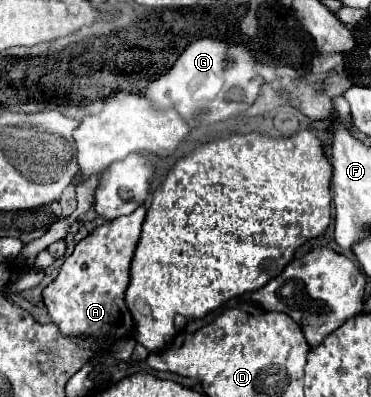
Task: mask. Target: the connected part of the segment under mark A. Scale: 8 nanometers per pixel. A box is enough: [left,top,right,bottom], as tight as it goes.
[44,206,146,344]

